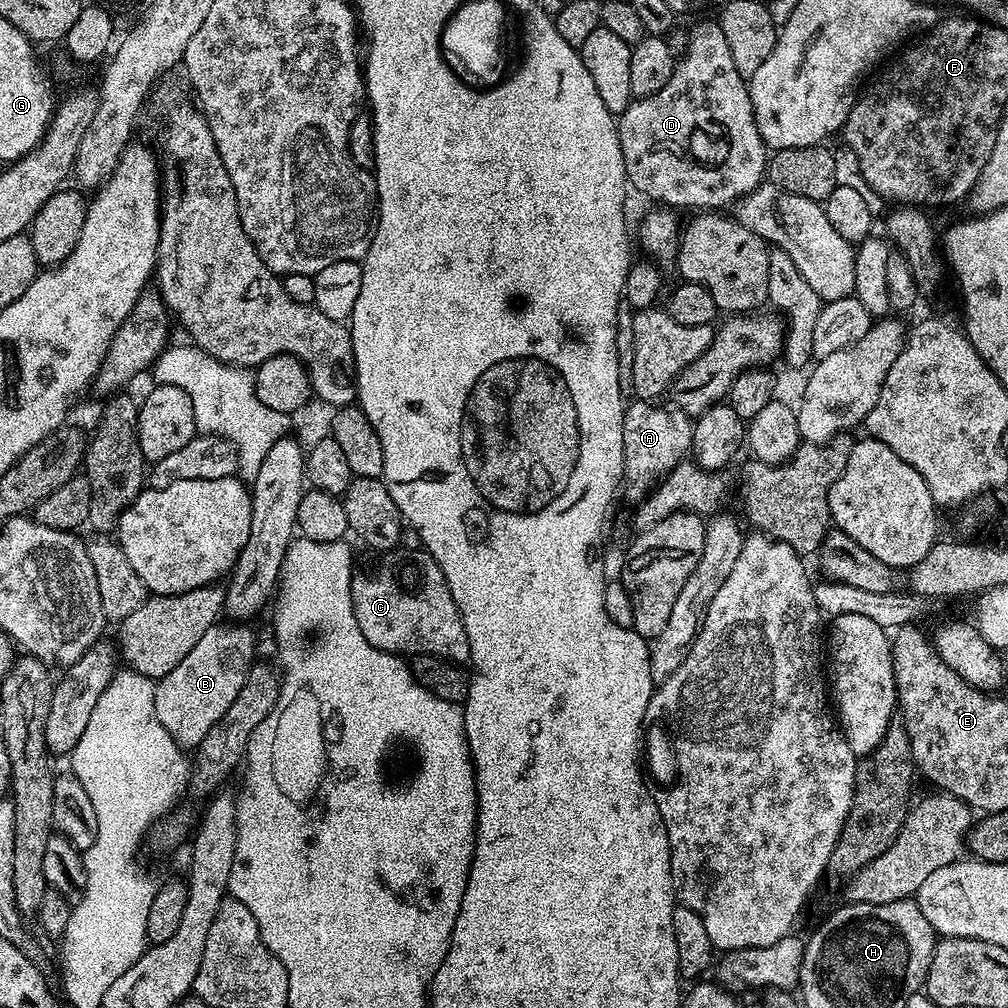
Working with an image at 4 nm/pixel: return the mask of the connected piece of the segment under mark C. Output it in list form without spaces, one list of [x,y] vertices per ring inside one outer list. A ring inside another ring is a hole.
[[[423,550],[404,552],[400,556],[400,572],[392,564],[384,564],[373,572],[357,571],[352,578],[352,605],[354,618],[358,618],[358,630],[366,642],[383,652],[393,652],[401,658],[414,656],[438,656],[453,662],[464,662],[470,657],[470,646],[458,606],[446,586],[446,578],[430,553]]]

